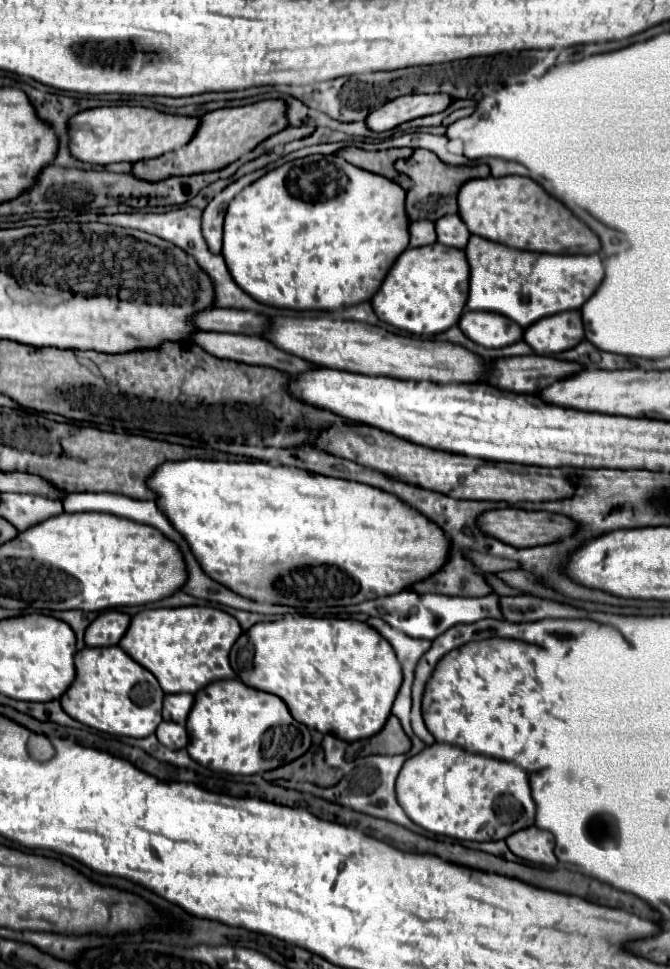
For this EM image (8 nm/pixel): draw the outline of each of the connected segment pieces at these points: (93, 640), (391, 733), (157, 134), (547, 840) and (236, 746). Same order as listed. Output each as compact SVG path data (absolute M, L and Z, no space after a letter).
M118 610L102 612L88 628L86 628L86 646L114 646L120 642L124 632L128 630L130 616Z
M390 716L386 726L372 738L360 742L360 756L370 754L406 754L412 748L410 738L400 726L400 720L396 716Z
M112 106L92 108L78 112L68 120L68 150L72 158L88 164L112 164L112 162L138 162L146 158L158 158L174 148L180 148L194 134L198 118L170 116L152 108L140 106Z
M526 828L526 832L516 832L506 840L508 848L512 854L518 858L532 862L532 864L542 864L542 866L556 866L558 860L554 856L554 836L546 830Z
M218 680L214 684L208 684L206 688L202 688L202 692L196 692L194 708L190 710L186 730L190 732L190 744L186 750L190 752L190 756L196 762L200 762L216 772L242 774L242 776L280 768L280 766L300 758L302 754L306 754L312 744L308 728L292 718L292 714L282 698L268 694L268 692L248 688L240 680Z

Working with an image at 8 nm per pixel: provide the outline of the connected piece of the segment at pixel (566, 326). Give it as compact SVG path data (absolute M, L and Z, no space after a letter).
M560 312L558 316L546 316L524 330L524 342L532 346L536 354L556 354L574 348L584 338L580 312Z

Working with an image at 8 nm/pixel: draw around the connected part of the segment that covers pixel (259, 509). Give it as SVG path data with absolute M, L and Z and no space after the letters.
M178 460L178 462L164 462L160 464L154 474L146 480L146 486L156 494L156 506L158 510L170 520L170 524L184 536L188 542L192 554L196 556L202 570L222 586L230 588L232 592L264 604L284 604L292 608L324 608L324 606L350 606L360 604L364 600L390 596L394 592L400 592L404 588L410 588L414 582L428 578L436 570L442 568L442 564L448 558L448 546L446 536L442 536L440 528L434 528L430 520L426 520L420 512L414 512L414 508L406 508L396 496L390 496L382 490L376 490L372 486L360 484L360 482L348 482L340 478L328 478L320 474L312 474L300 468L288 468L288 466L270 466L266 462L216 462L216 460Z

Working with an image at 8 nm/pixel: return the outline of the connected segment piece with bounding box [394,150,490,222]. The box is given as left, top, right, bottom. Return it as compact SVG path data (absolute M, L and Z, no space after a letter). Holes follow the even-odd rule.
M414 150L414 154L406 160L398 160L394 164L394 168L398 172L404 172L410 180L412 180L412 188L406 192L406 216L410 222L416 220L432 220L436 222L438 218L446 216L446 214L456 214L456 194L458 188L472 180L472 178L486 178L490 176L490 168L486 164L480 166L458 166L458 168L450 168L448 164L442 164L432 152L426 150ZM428 196L430 196L430 214L428 214ZM446 198L448 198L448 208L446 208Z

